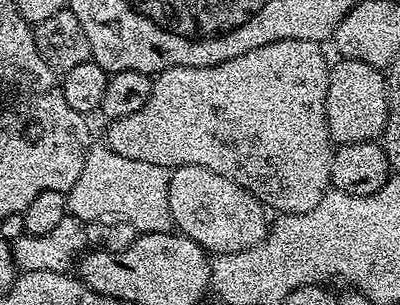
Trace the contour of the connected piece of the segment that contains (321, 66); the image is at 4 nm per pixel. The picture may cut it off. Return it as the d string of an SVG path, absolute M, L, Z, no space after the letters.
M281 39L264 45L260 49L252 49L240 57L232 57L228 61L216 64L215 67L169 68L151 82L150 96L144 109L136 109L136 113L128 113L128 117L109 120L110 128L106 131L105 146L115 151L120 157L148 162L149 165L164 166L169 169L184 165L200 165L204 169L212 169L212 173L220 173L220 177L228 177L228 181L240 185L246 191L251 191L259 203L265 205L271 212L284 215L308 213L308 209L316 209L316 205L320 205L320 201L332 187L330 181L332 140L326 124L326 98L331 64L326 63L326 55L322 49L324 49L322 43L313 43L307 39Z

